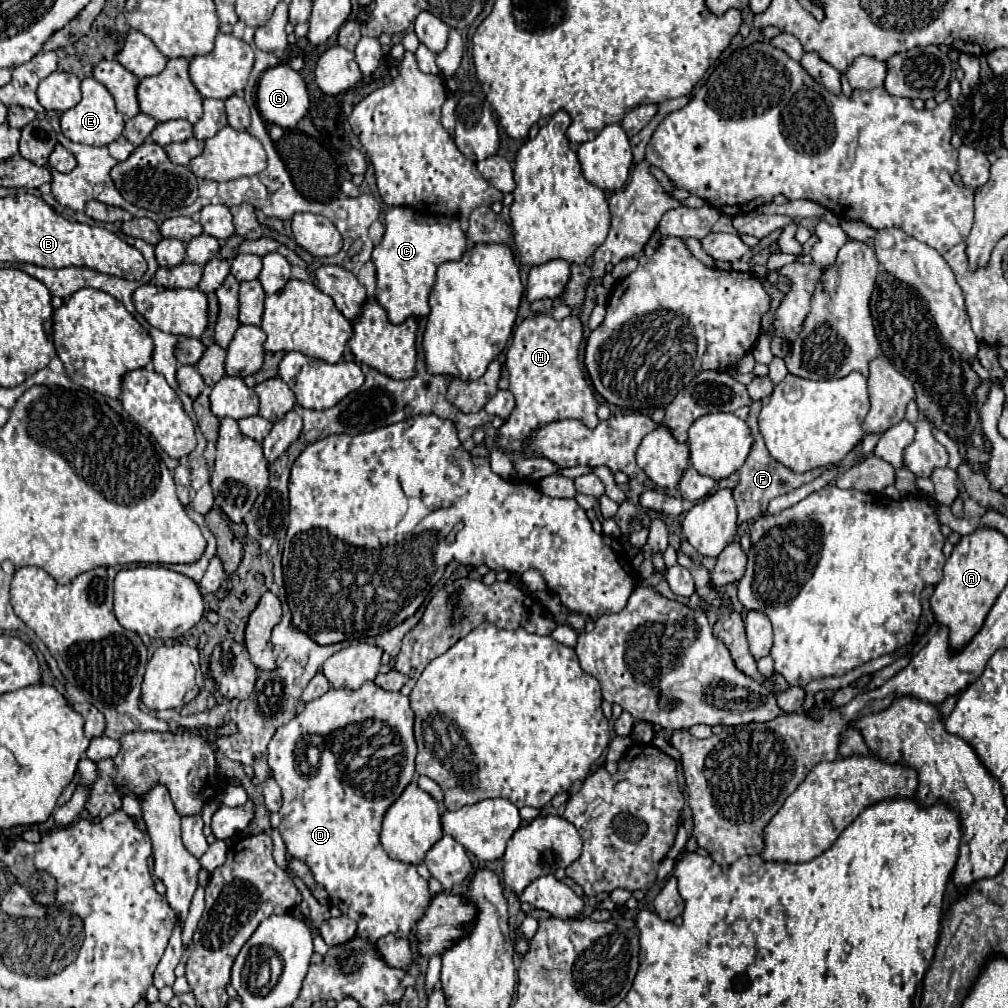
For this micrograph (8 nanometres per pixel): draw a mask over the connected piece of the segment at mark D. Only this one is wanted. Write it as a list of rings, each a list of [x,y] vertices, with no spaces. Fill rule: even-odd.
[[[366,682],[358,690],[330,688],[324,696],[308,702],[288,724],[280,726],[268,744],[268,766],[282,788],[282,822],[278,830],[288,856],[306,862],[316,882],[326,888],[330,902],[358,922],[360,936],[372,940],[388,934],[408,936],[430,904],[428,882],[418,876],[416,866],[392,860],[378,838],[384,812],[414,776],[416,742],[412,724],[414,712],[406,696]]]

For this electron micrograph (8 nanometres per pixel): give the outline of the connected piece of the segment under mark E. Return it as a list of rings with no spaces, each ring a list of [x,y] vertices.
[[[84,78],[82,80],[82,100],[66,110],[60,118],[62,134],[70,138],[76,144],[88,144],[88,146],[108,146],[110,142],[118,140],[124,130],[124,114],[118,112],[114,98],[106,90],[104,84],[100,84],[94,78]]]

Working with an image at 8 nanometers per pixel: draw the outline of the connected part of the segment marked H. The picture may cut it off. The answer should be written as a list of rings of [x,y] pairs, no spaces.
[[[536,314],[526,318],[512,334],[512,344],[506,354],[506,370],[510,392],[516,398],[516,408],[504,426],[498,430],[498,446],[510,452],[522,452],[532,440],[532,432],[552,420],[578,418],[588,428],[598,424],[596,392],[588,384],[584,370],[578,362],[582,342],[582,320],[576,314],[554,322],[552,316]]]

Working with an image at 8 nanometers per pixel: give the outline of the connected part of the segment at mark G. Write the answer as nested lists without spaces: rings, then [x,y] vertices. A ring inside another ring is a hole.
[[[278,64],[262,74],[256,98],[260,114],[280,128],[296,128],[310,108],[304,80],[288,64]]]

